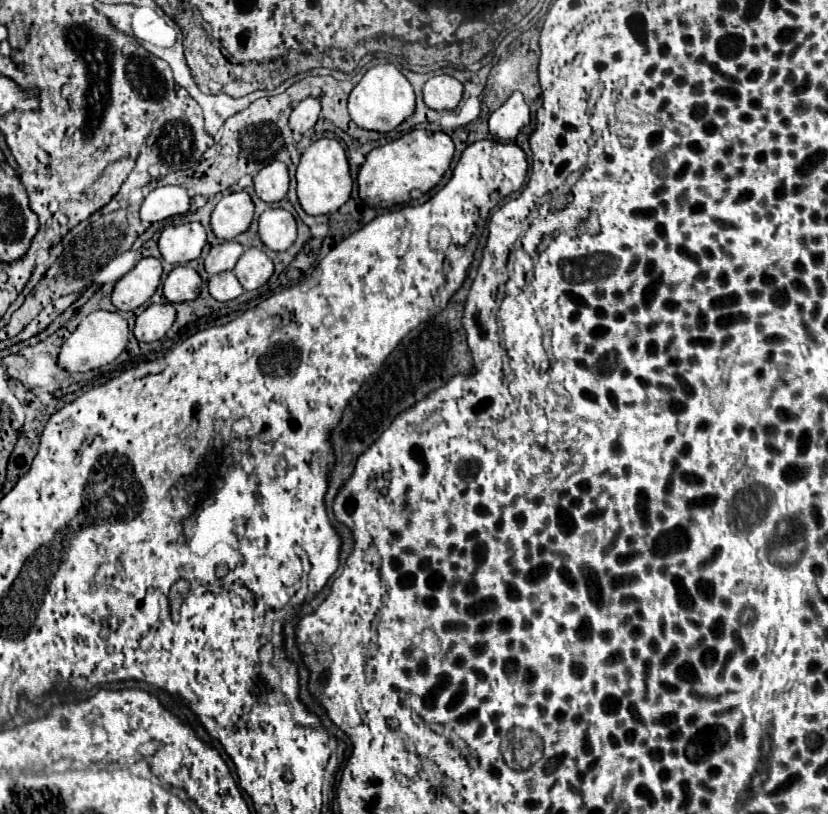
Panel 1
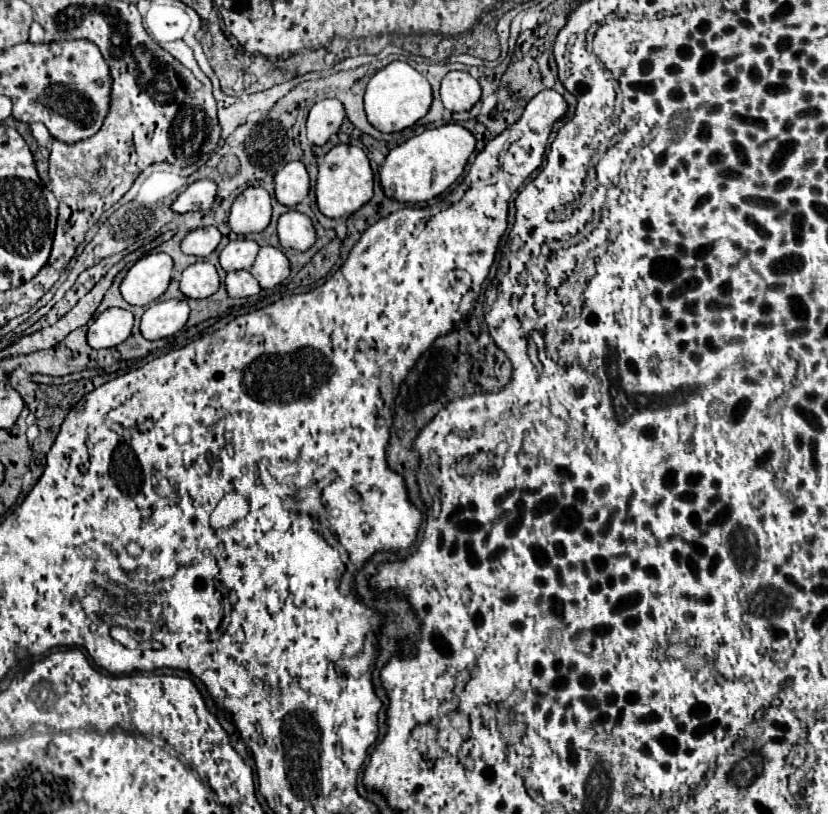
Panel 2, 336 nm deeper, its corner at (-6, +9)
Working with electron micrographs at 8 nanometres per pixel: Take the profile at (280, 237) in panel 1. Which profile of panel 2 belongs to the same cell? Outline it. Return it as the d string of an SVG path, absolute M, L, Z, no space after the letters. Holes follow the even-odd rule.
M290 210L278 220L278 238L282 248L294 248L304 252L316 242L316 230L306 214Z

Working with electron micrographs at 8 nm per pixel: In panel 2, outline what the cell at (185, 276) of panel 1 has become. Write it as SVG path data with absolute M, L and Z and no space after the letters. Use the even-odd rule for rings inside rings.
M196 262L188 266L180 276L180 290L186 298L208 298L220 288L220 276L210 262Z

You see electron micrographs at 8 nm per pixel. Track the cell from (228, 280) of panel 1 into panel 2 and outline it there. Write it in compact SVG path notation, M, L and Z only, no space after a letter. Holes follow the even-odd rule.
M236 270L236 272L228 272L226 290L232 298L246 298L246 296L258 294L260 284L248 270Z

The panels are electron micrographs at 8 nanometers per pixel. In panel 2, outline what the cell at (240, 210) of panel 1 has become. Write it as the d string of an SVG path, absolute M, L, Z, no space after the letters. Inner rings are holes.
M250 186L234 200L228 216L228 226L236 234L262 232L270 224L270 216L270 194L260 186Z

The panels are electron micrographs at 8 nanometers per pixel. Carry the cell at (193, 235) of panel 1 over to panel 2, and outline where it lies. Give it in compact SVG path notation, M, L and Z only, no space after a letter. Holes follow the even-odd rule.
M214 226L196 228L196 230L188 232L188 236L182 240L182 250L186 254L206 258L208 254L212 254L218 248L220 240L222 240L222 234L218 228L214 228Z

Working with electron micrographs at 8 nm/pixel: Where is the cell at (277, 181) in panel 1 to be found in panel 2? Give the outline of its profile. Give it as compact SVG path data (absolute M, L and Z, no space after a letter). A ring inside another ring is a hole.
M288 162L276 176L274 176L274 190L276 200L288 208L300 204L310 192L310 176L302 162Z

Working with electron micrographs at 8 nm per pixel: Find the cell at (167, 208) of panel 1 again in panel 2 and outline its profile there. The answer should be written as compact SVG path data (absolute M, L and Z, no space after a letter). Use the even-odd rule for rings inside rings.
M196 180L190 184L172 204L174 212L186 214L196 210L208 210L214 204L214 198L218 194L218 186L212 180Z

